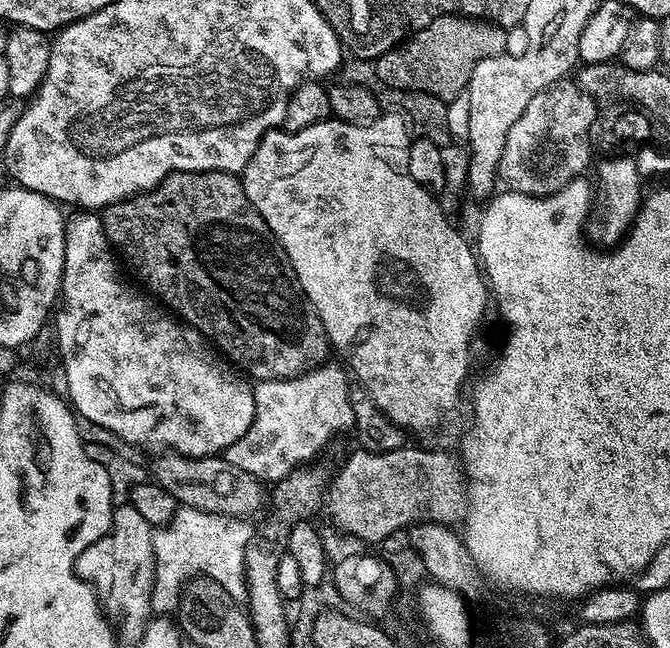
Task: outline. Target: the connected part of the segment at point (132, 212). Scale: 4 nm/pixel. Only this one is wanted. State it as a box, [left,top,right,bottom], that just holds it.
[102,172,330,381]

